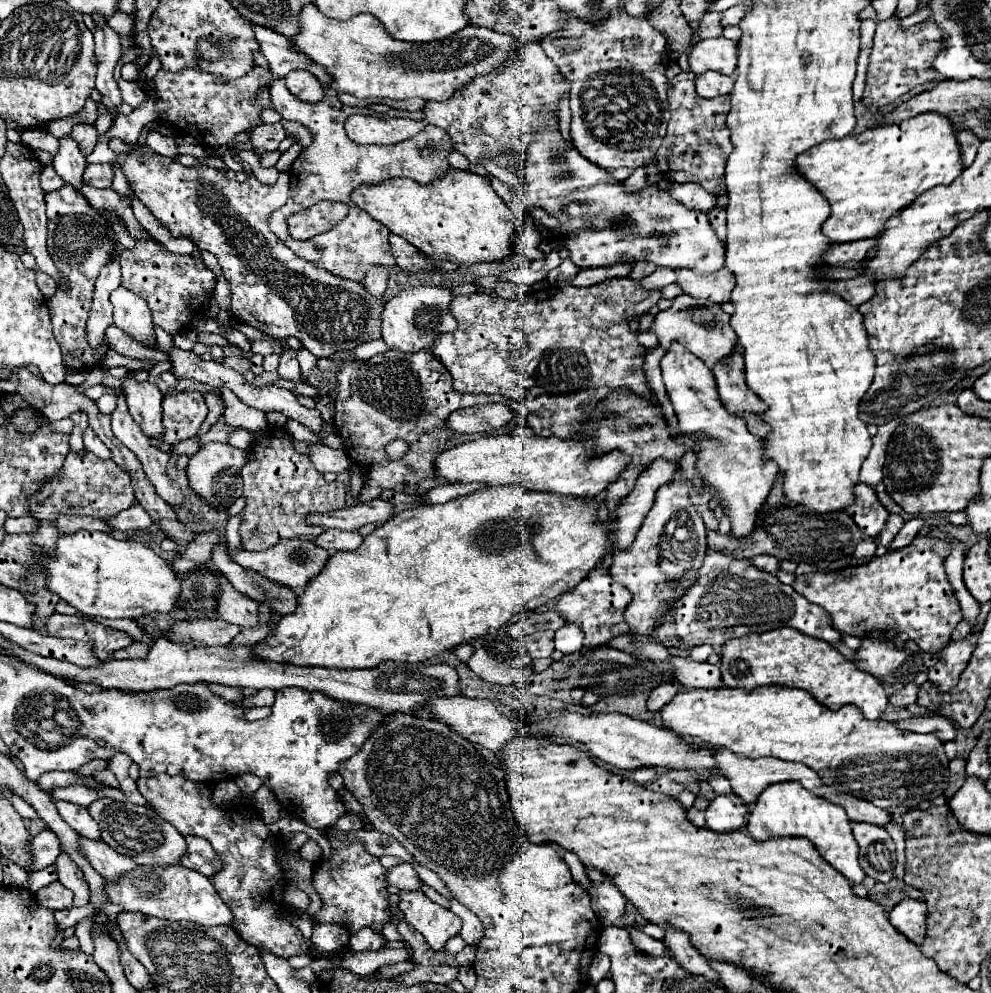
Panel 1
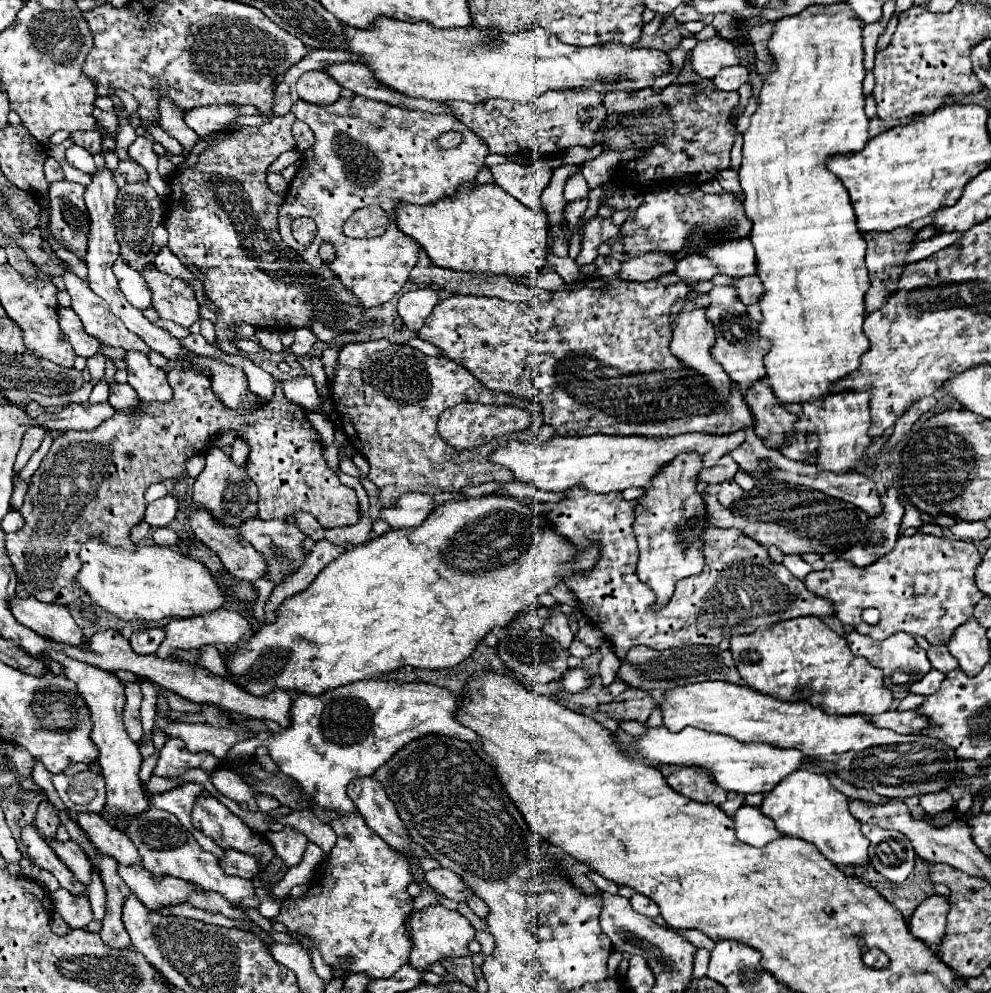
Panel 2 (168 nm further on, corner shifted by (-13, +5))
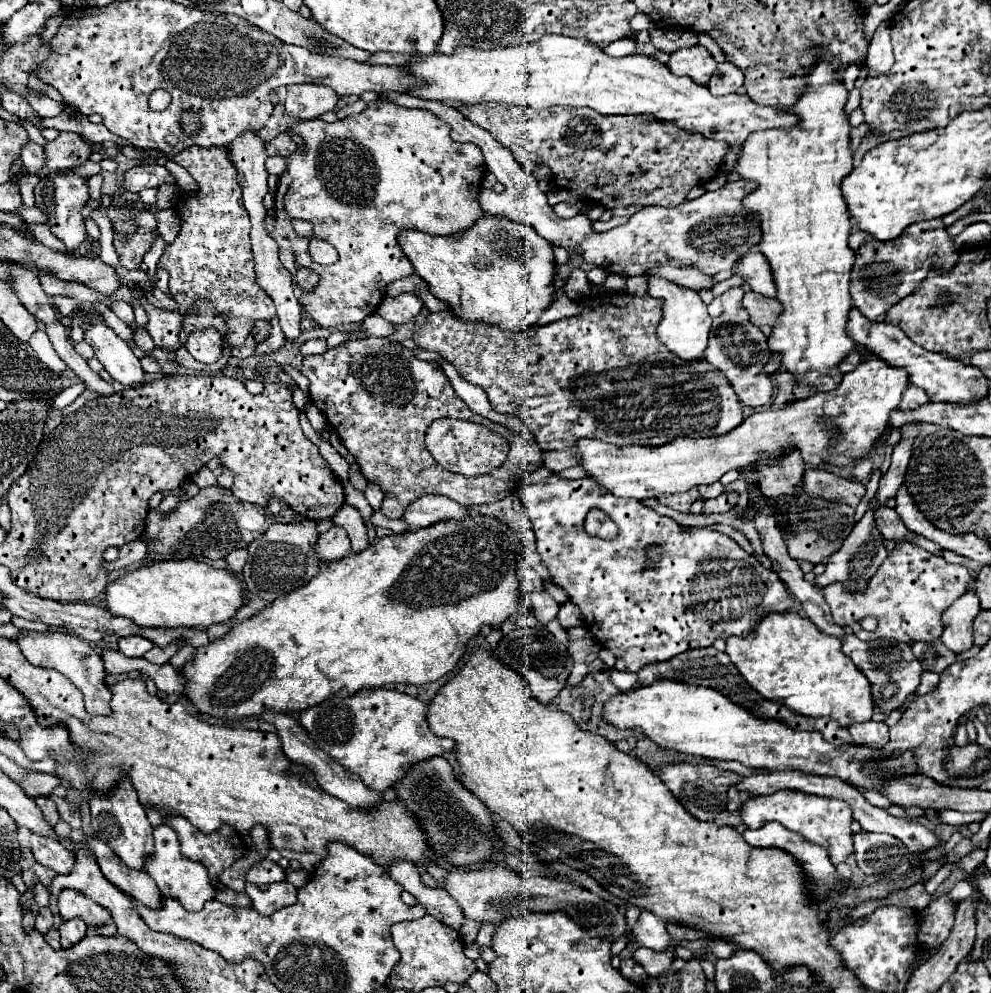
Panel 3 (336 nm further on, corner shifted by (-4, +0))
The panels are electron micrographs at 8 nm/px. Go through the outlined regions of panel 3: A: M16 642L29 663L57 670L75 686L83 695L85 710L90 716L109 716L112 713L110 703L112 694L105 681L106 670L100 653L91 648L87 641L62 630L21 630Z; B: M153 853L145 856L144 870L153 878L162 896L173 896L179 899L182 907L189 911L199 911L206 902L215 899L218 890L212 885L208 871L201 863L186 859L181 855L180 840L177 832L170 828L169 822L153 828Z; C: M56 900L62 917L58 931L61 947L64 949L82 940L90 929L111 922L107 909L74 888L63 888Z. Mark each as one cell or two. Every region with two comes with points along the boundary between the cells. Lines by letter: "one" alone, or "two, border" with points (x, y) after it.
A: one
B: one
C: two, border (62, 919), (79, 918), (89, 929)

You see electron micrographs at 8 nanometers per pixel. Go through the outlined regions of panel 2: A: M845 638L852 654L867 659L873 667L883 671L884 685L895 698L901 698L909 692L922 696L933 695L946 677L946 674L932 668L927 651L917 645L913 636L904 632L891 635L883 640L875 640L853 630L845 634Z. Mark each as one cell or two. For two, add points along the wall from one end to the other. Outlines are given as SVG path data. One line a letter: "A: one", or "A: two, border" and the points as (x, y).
A: two, border (932, 668), (909, 688), (910, 691)

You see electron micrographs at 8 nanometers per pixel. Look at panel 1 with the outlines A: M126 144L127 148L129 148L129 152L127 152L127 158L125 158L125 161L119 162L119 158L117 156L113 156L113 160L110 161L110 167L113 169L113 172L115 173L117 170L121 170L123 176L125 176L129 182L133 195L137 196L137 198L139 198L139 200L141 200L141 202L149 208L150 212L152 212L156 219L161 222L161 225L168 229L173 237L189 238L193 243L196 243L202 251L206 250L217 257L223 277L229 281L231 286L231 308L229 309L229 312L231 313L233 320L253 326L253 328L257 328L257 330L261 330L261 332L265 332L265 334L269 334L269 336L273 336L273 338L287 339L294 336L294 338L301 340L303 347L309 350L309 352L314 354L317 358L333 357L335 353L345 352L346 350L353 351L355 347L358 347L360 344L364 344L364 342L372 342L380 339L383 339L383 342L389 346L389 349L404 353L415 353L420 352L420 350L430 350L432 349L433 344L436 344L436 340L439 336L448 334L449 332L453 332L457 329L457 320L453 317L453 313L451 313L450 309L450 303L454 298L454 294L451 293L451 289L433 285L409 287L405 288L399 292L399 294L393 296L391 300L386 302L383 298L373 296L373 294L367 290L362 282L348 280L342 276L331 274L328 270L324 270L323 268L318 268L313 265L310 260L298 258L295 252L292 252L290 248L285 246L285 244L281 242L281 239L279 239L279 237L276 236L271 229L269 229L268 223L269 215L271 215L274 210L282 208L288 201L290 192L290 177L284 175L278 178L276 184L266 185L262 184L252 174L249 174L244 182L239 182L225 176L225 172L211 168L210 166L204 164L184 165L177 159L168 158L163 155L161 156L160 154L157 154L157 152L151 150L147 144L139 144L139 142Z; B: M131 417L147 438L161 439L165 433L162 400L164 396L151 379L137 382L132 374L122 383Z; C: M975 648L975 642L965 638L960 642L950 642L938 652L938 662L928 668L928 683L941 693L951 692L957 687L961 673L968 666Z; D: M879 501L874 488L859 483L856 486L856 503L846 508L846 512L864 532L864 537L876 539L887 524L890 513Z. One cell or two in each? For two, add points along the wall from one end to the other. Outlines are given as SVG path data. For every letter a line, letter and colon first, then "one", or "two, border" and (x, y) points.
A: two, border (386, 302), (380, 319), (382, 338)
B: one
C: one
D: one

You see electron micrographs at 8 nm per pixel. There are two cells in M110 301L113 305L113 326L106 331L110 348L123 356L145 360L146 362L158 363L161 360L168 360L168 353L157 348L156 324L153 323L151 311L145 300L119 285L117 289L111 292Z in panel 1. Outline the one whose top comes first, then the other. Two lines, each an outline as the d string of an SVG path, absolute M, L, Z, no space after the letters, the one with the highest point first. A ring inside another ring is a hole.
M119 285L111 292L110 301L113 305L113 326L144 348L157 348L156 324L145 300Z
M114 326L107 329L106 338L109 341L110 348L123 356L145 360L146 362L154 361L154 363L168 360L168 353L158 350L158 348L144 348L137 342L130 340L129 336L126 336L124 332Z

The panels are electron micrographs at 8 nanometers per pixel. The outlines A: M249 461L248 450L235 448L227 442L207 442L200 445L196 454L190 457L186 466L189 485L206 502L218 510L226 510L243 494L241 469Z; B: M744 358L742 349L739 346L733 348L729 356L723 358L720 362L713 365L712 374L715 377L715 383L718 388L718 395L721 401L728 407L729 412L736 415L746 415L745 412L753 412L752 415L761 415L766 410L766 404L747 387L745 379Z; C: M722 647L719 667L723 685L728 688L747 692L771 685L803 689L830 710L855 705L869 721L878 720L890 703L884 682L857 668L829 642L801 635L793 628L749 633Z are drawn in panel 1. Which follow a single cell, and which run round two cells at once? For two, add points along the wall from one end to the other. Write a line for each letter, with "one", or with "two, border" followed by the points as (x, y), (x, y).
A: one
B: one
C: one

